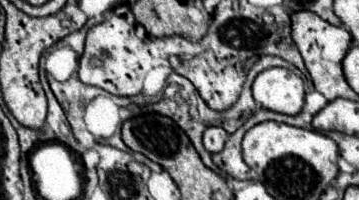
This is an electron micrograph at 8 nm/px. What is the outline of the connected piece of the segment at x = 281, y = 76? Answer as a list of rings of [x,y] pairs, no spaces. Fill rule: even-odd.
[[[271,67],[259,73],[253,81],[253,97],[263,109],[297,115],[305,103],[305,87],[301,77],[293,71]]]

